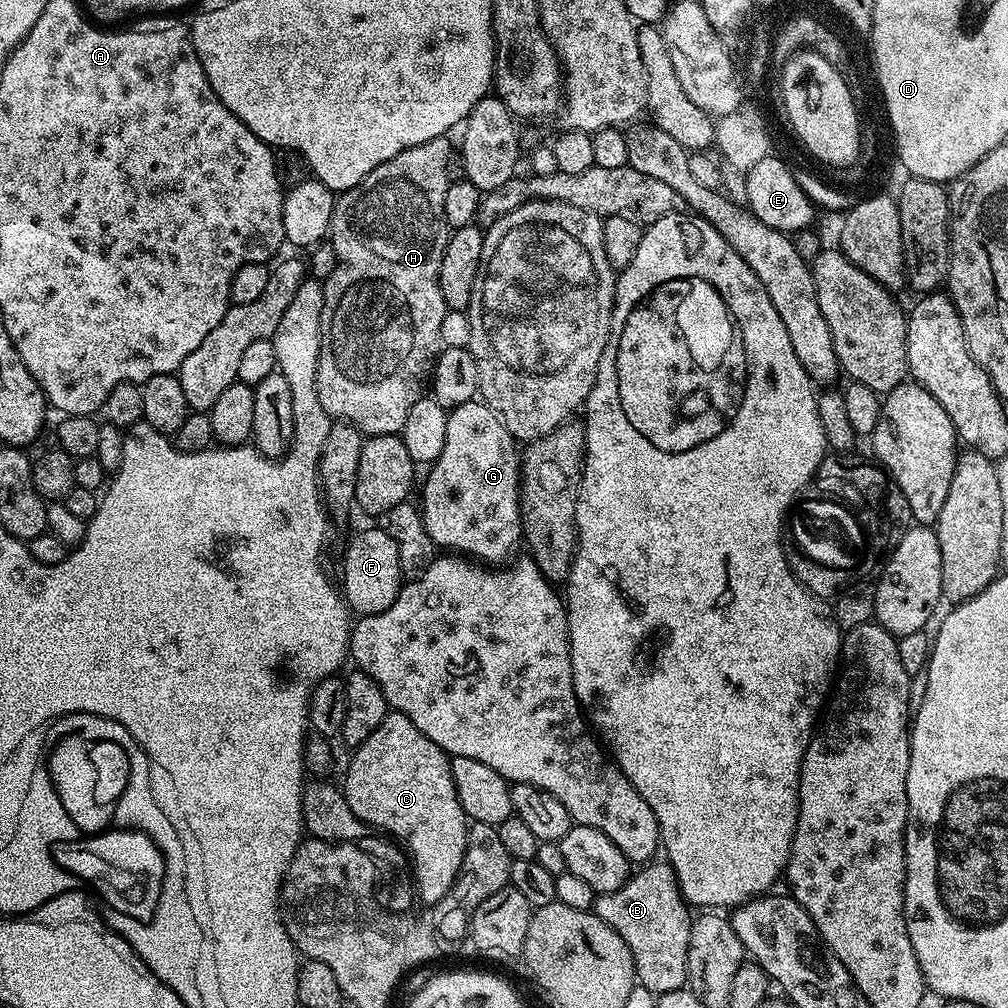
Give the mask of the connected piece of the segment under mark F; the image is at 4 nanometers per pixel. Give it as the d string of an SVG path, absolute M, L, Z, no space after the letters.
M379 526L362 529L344 552L342 595L348 601L349 609L357 617L382 614L396 601L401 587L398 546L394 546L394 538L390 538L390 534L386 534Z

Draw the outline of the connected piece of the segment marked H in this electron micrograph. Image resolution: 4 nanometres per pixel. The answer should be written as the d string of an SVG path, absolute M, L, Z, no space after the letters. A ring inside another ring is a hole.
M439 136L430 142L422 142L422 146L410 146L410 150L402 150L402 154L394 154L382 166L378 166L358 186L339 193L332 215L332 231L330 243L336 251L336 269L328 280L323 281L324 309L320 323L320 357L318 358L318 402L322 402L322 410L332 417L333 421L352 424L365 437L395 436L403 433L406 414L410 414L410 406L418 402L425 395L430 384L433 368L436 367L436 357L441 351L440 331L444 328L444 312L446 305L440 289L440 263L442 254L448 245L450 229L446 222L444 203L446 190L450 183L446 174L446 166L454 155L454 144L448 136Z

